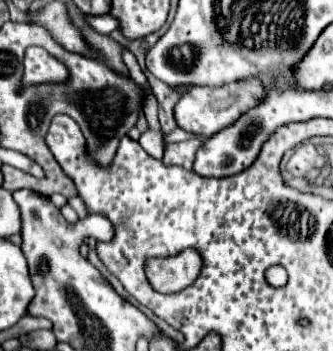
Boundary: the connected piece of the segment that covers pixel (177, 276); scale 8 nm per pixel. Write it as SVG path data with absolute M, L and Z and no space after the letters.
M184 250L178 258L148 258L144 272L156 292L176 292L190 286L200 270L200 258L196 250Z

